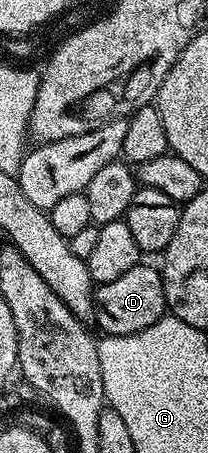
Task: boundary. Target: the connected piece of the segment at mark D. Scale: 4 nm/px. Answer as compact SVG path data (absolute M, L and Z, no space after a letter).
M146 261L139 262L137 267L128 269L128 273L118 278L117 281L97 284L94 292L93 322L98 322L98 327L106 335L131 335L140 333L140 329L148 329L148 325L156 325L162 316L167 314L166 294L162 284L162 273L157 266L149 267Z

